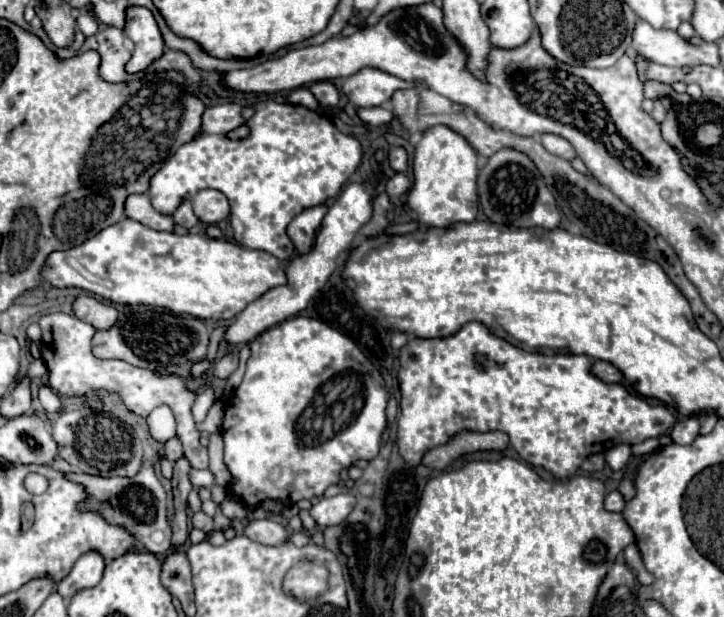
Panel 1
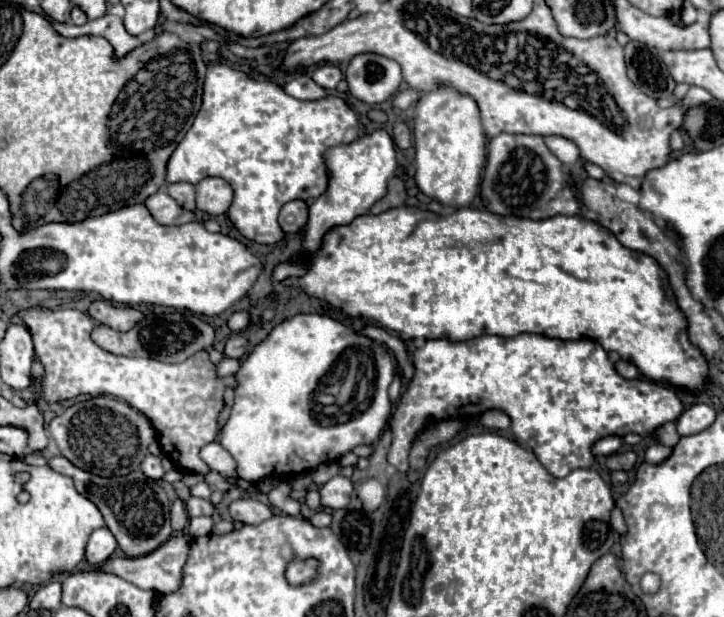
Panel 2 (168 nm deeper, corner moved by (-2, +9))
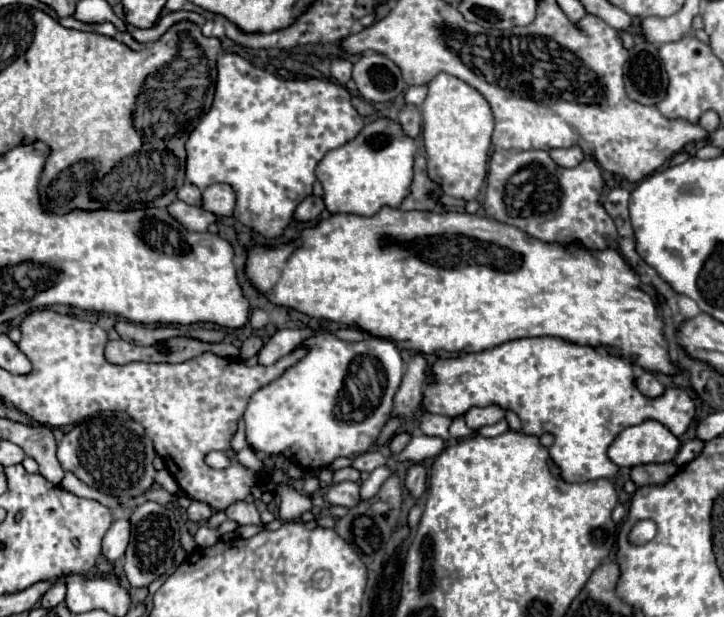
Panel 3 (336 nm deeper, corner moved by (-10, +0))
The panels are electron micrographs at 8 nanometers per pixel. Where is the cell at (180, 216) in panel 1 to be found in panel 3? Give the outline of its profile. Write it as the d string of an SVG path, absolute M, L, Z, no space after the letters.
M184 184L180 190L178 190L178 200L186 202L186 204L194 204L194 206L200 206L202 204L202 190L194 184Z

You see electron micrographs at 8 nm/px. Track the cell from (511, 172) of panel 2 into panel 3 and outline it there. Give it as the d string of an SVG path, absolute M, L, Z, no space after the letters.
M494 150L486 178L484 210L488 218L518 226L542 242L574 242L584 250L606 250L618 234L602 206L602 192L600 166L592 158L584 158L576 168L562 168L546 150Z

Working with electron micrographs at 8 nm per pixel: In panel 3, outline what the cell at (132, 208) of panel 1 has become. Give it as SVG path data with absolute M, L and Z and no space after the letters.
M174 200L168 206L168 212L184 224L184 228L192 230L192 232L206 232L208 224L212 224L216 220L216 214L210 214L206 210L202 210L200 206L190 206L182 200Z

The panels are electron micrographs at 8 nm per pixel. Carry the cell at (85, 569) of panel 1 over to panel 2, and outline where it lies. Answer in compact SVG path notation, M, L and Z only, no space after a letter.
M108 527L96 529L88 539L84 559L86 559L88 565L98 567L98 565L102 565L102 561L108 561L112 557L116 547L118 547L118 543L116 543L116 539L114 539L114 535L110 533Z

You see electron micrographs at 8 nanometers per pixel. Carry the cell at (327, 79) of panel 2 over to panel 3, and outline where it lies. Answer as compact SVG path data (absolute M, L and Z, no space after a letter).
M336 58L336 60L332 60L330 72L332 72L332 76L336 78L336 82L344 86L344 84L352 78L352 62L342 60L342 58Z

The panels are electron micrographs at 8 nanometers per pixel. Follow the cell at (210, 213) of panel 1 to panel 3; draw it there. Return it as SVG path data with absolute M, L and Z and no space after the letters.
M212 184L204 188L202 208L214 212L218 216L232 216L236 204L236 196L230 184Z

